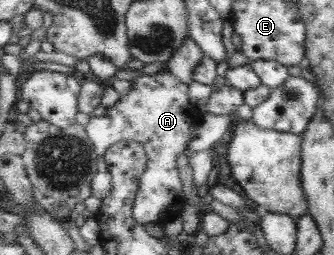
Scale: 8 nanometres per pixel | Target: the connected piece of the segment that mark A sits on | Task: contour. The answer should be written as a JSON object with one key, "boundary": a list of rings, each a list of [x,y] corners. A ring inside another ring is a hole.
{"boundary":[[[166,66],[156,74],[134,78],[132,84],[128,94],[106,116],[97,118],[94,115],[91,124],[86,127],[101,157],[100,173],[93,183],[93,196],[104,200],[114,192],[114,178],[105,157],[108,150],[123,141],[140,142],[149,155],[149,164],[134,205],[134,216],[142,223],[162,224],[165,220],[173,221],[187,203],[178,160],[191,146],[194,130],[203,123],[203,111],[192,102],[191,86]]]}

